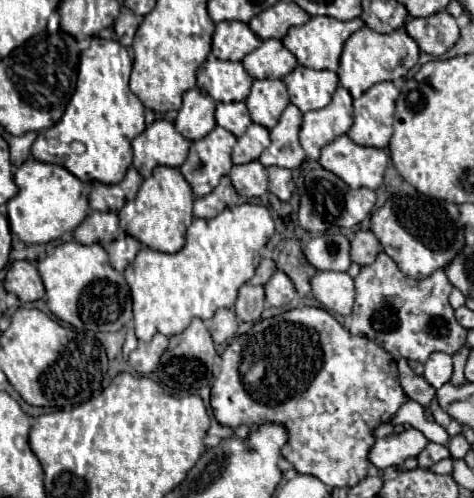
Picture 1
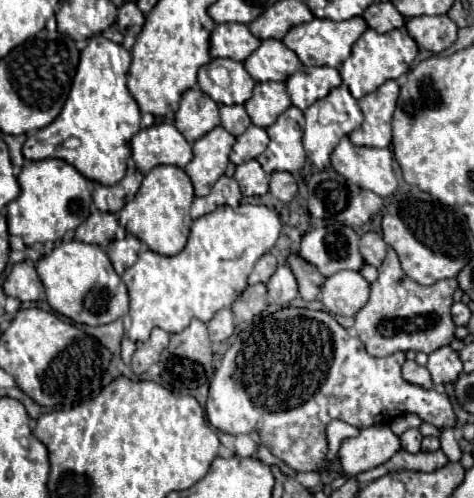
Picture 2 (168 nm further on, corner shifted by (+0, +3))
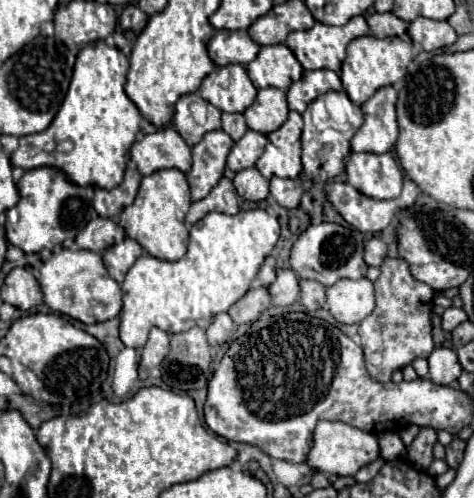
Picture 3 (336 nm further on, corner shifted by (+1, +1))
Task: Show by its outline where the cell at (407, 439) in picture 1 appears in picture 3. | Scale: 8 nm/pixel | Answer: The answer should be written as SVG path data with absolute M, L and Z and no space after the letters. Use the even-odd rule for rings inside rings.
M320 421L314 431L314 445L308 453L308 465L322 473L332 475L356 475L358 469L366 467L368 463L376 461L380 457L380 443L374 433L350 427L340 421Z

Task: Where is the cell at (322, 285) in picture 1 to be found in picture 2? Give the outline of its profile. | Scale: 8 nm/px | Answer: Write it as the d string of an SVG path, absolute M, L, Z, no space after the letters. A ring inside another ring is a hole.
M339 271L321 287L321 301L331 315L355 317L369 299L369 283L359 271Z

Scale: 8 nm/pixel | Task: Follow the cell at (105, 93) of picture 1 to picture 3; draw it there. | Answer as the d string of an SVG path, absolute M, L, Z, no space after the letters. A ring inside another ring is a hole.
M104 41L88 43L76 57L70 89L54 121L45 131L20 138L20 147L10 157L12 165L22 169L34 169L42 165L58 167L70 177L70 181L82 187L96 185L102 189L114 189L116 185L120 185L126 163L130 159L130 147L136 141L136 135L140 131L140 121L142 121L138 107L124 93L126 71L128 71L126 59L128 57L124 57L116 47L108 47Z

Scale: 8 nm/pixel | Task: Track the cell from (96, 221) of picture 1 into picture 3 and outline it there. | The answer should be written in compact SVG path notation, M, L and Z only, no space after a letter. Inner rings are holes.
M94 219L86 224L86 227L76 235L76 245L80 249L88 249L88 251L104 251L106 247L110 247L114 243L114 231L116 231L116 223L111 219Z

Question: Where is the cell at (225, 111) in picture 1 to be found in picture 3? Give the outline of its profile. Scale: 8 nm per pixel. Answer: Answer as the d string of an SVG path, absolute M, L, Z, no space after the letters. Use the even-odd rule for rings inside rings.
M222 113L222 131L226 131L234 141L238 141L246 133L248 125L242 113Z

